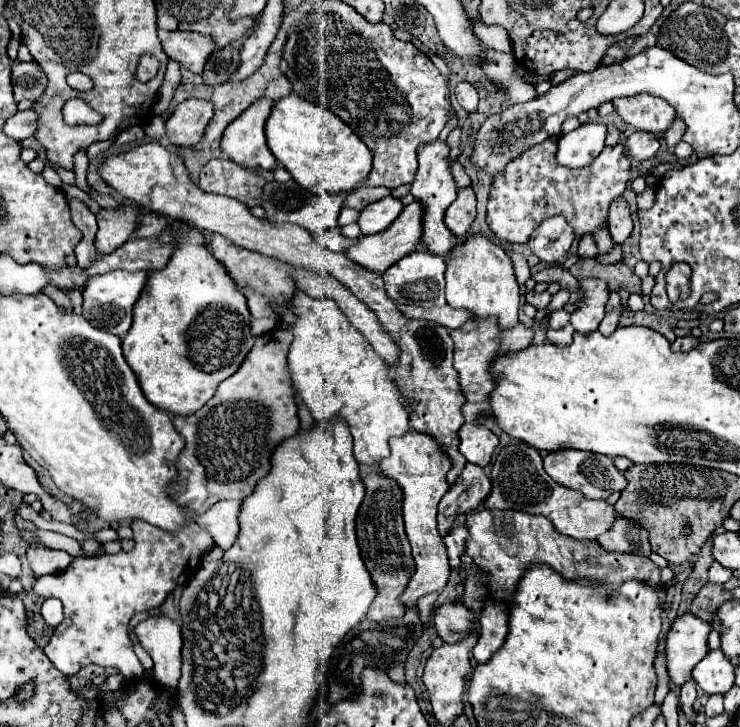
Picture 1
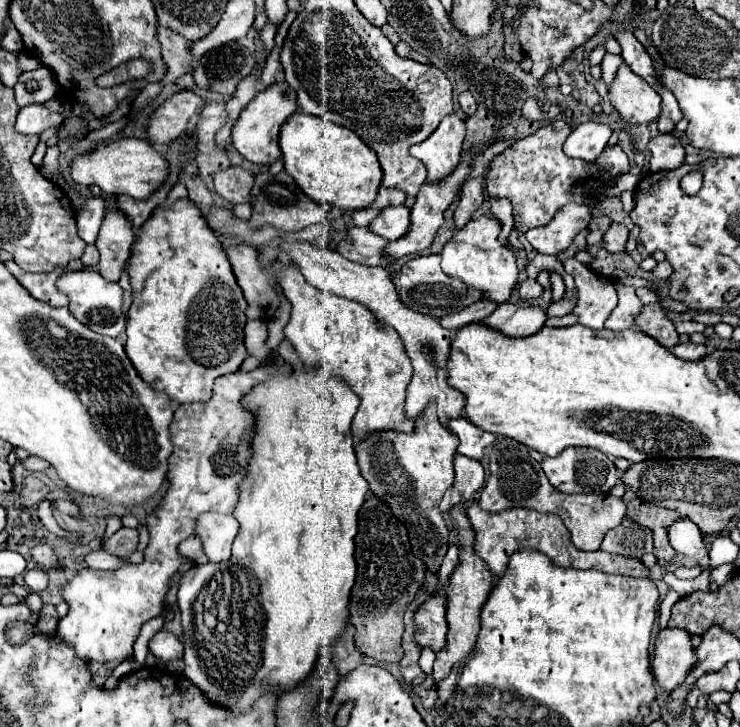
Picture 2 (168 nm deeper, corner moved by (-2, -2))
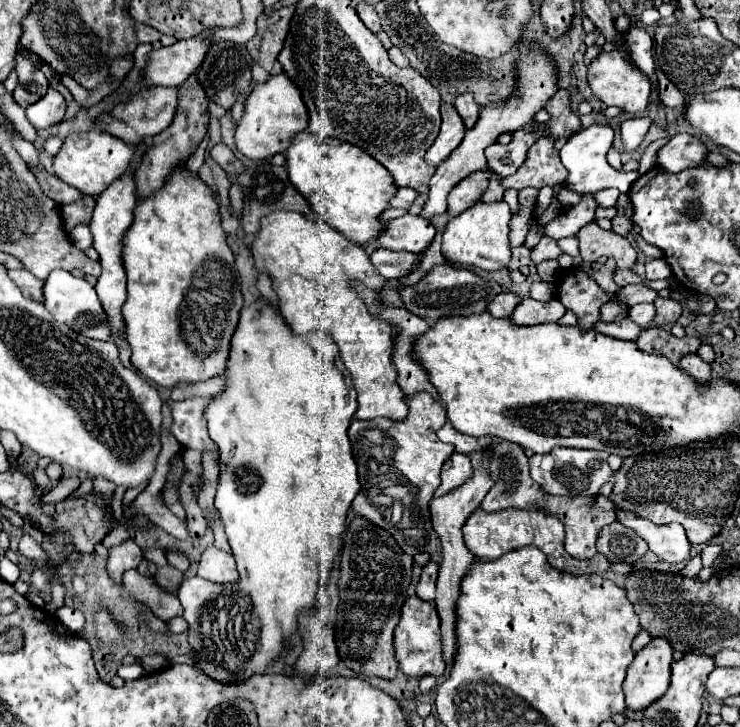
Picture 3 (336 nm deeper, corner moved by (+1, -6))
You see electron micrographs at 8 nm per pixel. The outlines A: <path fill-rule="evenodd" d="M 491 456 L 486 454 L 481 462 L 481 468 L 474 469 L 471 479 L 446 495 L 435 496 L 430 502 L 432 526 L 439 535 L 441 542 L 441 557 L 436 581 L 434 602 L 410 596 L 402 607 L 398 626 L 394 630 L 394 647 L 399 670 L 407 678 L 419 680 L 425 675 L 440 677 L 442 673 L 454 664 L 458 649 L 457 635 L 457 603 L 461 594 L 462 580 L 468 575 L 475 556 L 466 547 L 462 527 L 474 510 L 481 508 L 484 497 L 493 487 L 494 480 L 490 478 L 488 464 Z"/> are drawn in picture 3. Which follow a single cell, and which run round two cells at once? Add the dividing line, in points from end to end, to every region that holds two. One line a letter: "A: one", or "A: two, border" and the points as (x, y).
A: two, border (434, 601), (436, 612), (440, 619), (439, 631), (442, 657), (448, 666)

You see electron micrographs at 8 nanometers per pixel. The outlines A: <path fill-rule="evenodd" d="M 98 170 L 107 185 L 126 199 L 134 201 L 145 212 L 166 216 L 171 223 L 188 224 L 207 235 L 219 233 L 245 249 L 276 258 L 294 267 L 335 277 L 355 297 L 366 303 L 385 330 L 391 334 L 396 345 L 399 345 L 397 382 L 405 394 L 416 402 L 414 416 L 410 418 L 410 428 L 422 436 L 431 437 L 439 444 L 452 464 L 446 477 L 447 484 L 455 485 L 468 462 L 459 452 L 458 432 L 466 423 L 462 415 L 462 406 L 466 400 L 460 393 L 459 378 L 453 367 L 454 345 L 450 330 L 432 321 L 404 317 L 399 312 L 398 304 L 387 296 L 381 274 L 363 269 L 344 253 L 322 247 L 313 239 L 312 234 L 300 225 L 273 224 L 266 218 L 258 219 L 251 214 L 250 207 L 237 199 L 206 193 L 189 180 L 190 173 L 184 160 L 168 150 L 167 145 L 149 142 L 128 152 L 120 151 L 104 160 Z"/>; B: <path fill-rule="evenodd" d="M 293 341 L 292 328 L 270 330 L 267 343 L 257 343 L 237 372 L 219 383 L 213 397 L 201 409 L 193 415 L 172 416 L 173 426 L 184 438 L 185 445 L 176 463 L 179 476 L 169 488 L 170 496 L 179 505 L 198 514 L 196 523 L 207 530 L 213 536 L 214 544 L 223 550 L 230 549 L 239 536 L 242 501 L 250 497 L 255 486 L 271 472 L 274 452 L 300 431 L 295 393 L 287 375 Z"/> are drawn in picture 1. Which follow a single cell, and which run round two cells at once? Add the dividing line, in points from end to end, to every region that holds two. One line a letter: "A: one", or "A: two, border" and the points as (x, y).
A: one
B: two, border (241, 502), (235, 499), (221, 499), (207, 510), (198, 514)

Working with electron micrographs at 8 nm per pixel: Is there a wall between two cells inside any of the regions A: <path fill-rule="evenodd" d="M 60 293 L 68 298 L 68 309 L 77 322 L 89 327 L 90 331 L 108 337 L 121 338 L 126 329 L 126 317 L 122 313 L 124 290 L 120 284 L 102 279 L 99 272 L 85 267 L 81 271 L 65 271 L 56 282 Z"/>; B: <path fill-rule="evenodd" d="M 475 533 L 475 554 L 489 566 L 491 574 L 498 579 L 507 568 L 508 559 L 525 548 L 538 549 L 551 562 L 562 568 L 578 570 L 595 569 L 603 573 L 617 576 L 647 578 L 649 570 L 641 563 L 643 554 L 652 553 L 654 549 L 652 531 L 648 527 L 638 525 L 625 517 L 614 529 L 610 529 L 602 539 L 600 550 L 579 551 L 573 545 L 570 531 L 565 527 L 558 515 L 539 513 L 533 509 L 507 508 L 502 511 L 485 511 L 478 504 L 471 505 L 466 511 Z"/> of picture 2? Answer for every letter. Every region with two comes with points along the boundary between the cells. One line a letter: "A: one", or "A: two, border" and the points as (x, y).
A: one
B: two, border (599, 550), (619, 554), (638, 558)

